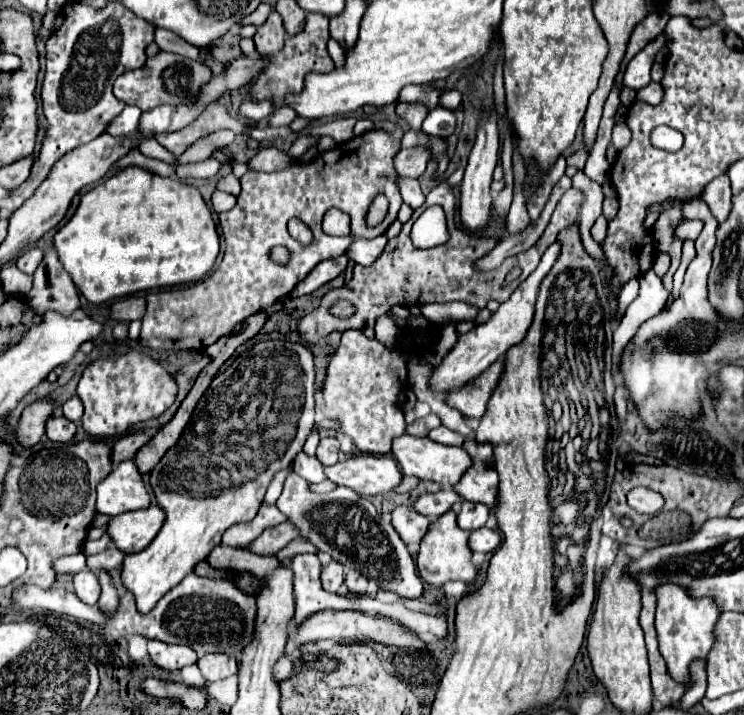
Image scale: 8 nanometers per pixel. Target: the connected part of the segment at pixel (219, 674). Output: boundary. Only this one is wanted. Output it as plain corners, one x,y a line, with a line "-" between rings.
204,654
198,660
198,668
208,682
224,680
224,678
236,674
236,670
238,670
234,656
216,656
216,654

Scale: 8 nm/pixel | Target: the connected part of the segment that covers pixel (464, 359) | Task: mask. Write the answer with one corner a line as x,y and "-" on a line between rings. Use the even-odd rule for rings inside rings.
558,240
548,246
548,250
544,252
538,268
510,294
510,298
506,302
500,304
500,308
490,316
490,320
484,326
476,326
474,330
470,330
466,334
460,334
456,346
448,352
448,356
442,360
442,364
434,370
434,376
430,380
432,388
436,388
436,390
454,390
454,388
464,386
472,378
480,376
488,366
492,366
498,360
498,356
508,352
510,346
518,344
526,336
528,326
532,324
532,318
534,318
538,288
540,288
544,276
548,274
548,270
552,270
554,262
558,260
560,248
562,246
560,246

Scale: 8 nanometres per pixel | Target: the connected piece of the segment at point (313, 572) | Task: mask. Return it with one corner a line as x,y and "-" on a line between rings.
296,554
290,568
294,570
294,596
296,596
296,614
294,628
298,628
312,614
322,610
368,610
366,596
360,596
356,602
346,596
330,594
320,584
320,560
316,554

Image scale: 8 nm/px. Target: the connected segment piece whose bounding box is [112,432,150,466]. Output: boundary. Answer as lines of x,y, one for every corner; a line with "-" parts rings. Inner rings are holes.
132,432
128,436
122,436
118,442
114,442
112,446
112,466
118,466
120,462
134,458
138,454
138,450
150,440
148,434
144,432

